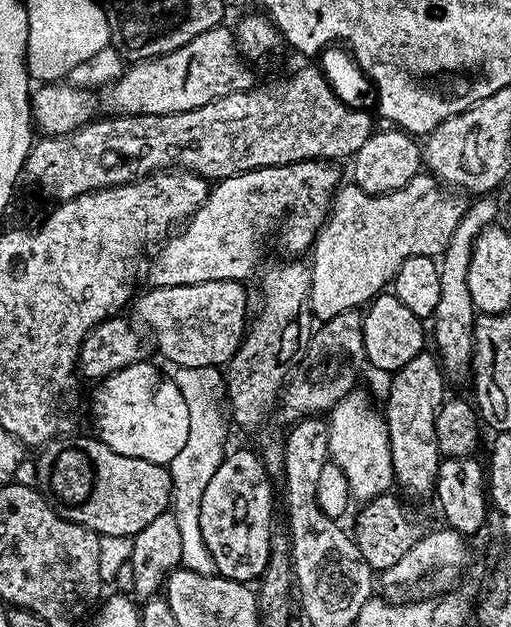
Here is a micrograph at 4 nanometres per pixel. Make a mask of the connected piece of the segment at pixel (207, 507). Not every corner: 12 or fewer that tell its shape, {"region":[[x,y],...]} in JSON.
{"region":[[228,451],[201,501],[214,571],[258,581],[271,553],[271,484]]}

